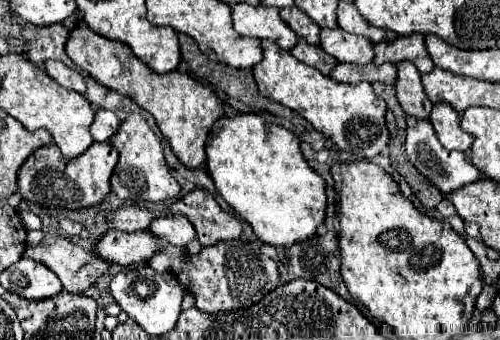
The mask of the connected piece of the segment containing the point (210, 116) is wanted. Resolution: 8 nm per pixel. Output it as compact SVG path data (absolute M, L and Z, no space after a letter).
M79 25L71 31L65 49L69 59L83 71L87 71L97 83L115 89L117 93L133 99L139 107L149 111L155 117L155 123L161 129L163 137L169 141L173 153L187 169L197 169L205 163L207 135L213 123L225 115L223 103L209 87L179 71L159 75L151 71L143 61L139 61L139 57L131 53L131 47L123 45L121 41L95 35L85 25Z

